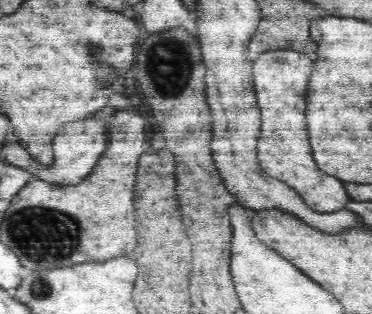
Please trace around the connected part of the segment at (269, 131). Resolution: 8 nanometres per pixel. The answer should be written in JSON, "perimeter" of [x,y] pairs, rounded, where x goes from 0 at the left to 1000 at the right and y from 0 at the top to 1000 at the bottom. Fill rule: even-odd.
{"perimeter":[[[731,156],[694,172],[677,191],[680,271],[691,344],[699,344],[699,439],[694,439],[694,510],[702,538],[728,564],[763,580],[844,669],[890,678],[925,666],[935,624],[919,580],[898,561],[849,541],[833,497],[828,427],[823,427],[823,268],[844,217],[844,191],[828,172],[796,159]]]}

